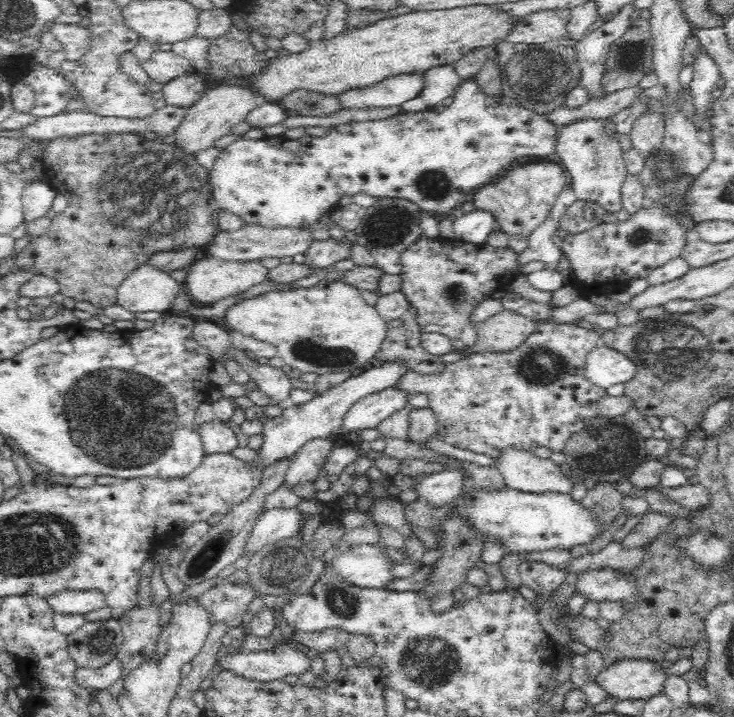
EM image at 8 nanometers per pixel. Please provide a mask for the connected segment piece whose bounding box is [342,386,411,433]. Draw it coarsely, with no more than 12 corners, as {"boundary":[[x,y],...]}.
{"boundary":[[388,387],[353,404],[343,433],[376,428],[408,407],[411,394]]}

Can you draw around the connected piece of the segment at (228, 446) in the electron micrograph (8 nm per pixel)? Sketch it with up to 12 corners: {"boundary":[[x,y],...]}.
{"boundary":[[226,423],[199,426],[207,455],[230,454],[239,448]]}

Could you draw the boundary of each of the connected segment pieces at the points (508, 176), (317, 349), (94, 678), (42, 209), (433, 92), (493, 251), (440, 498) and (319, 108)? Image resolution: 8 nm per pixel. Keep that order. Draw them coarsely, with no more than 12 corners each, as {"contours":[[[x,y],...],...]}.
{"contours":[[[562,164],[513,165],[471,201],[506,235],[542,224],[569,179]],[[344,281],[238,301],[226,326],[300,372],[358,373],[388,321]],[[117,659],[96,670],[77,668],[73,681],[84,690],[106,690],[124,678]],[[45,183],[26,184],[23,220],[42,218],[56,192]],[[453,64],[424,73],[419,96],[428,108],[453,96],[461,79]],[[420,236],[400,253],[420,330],[462,350],[521,273],[511,247]],[[447,468],[432,473],[418,486],[433,506],[457,499],[465,473]],[[296,90],[280,101],[300,116],[333,116],[338,95]]]}

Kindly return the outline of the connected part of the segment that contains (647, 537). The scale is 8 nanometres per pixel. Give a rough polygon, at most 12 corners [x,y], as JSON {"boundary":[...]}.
{"boundary":[[646,511],[621,541],[644,547],[674,522],[672,515]]}

